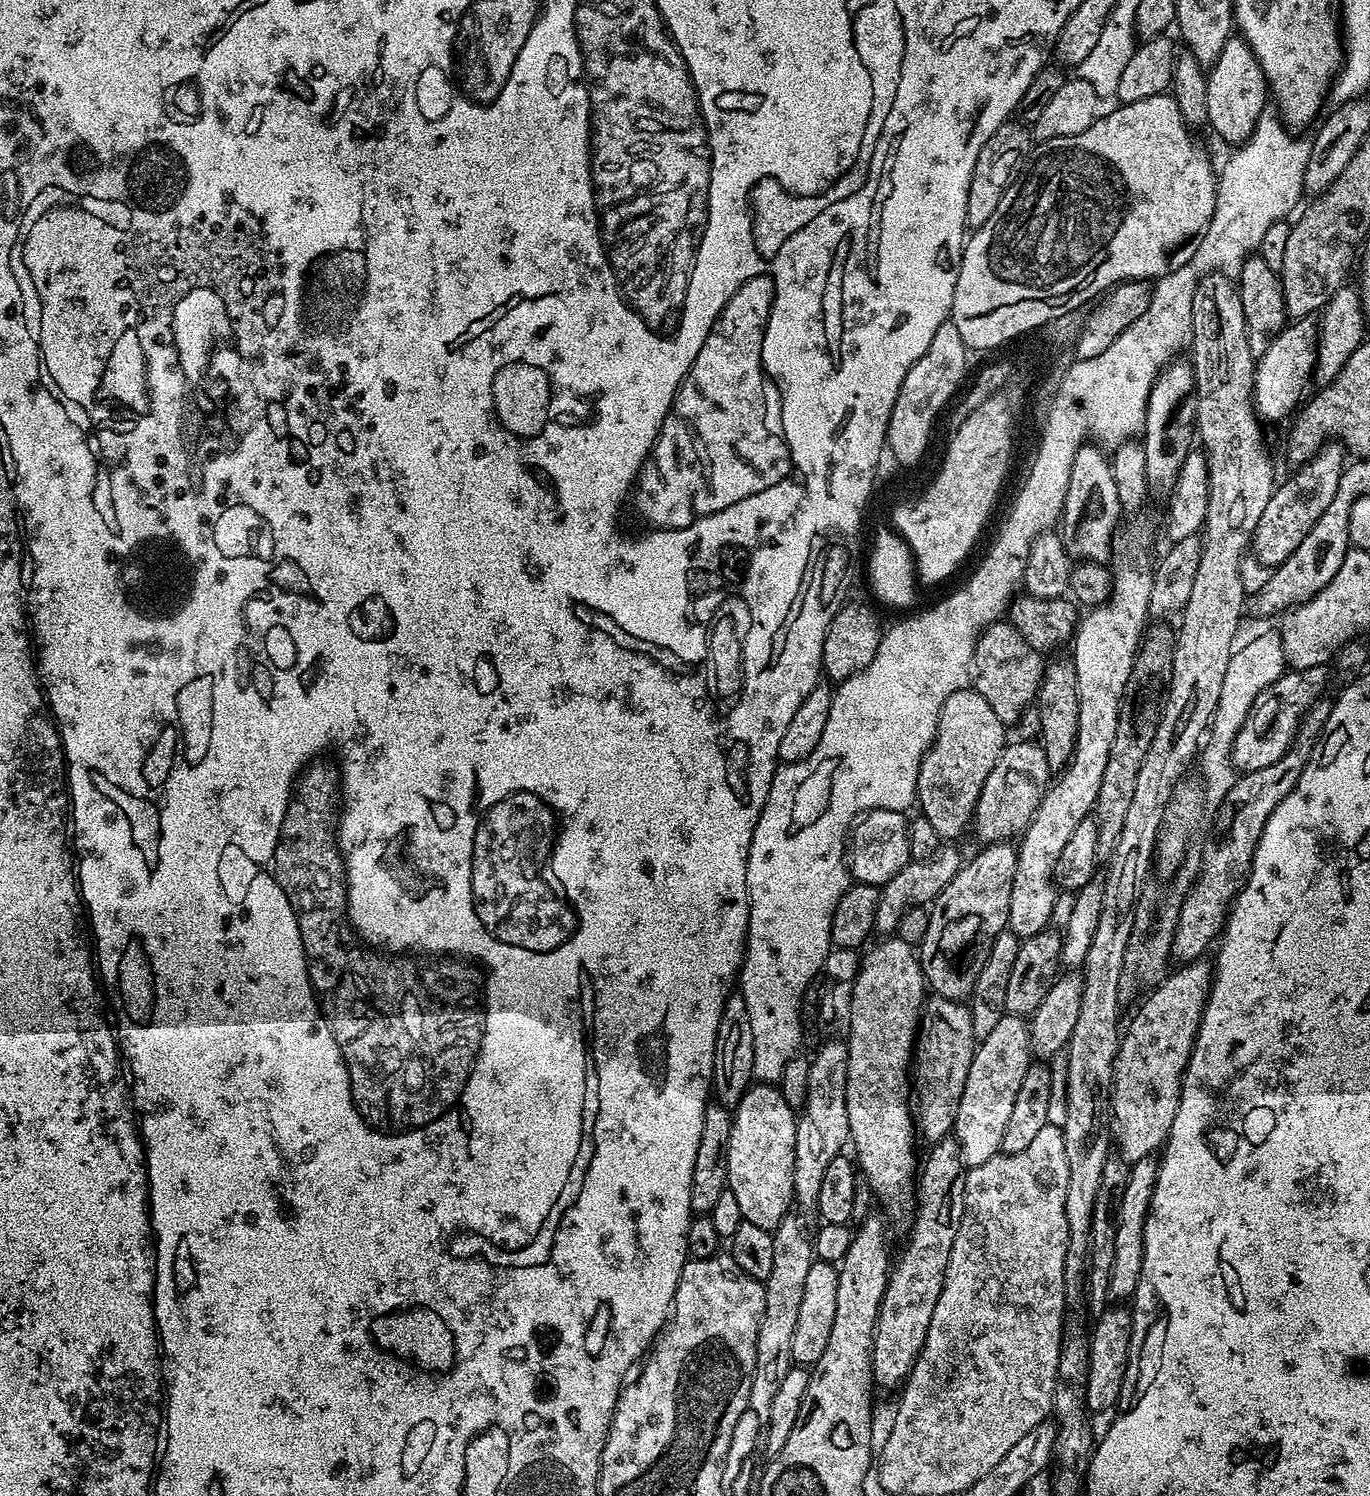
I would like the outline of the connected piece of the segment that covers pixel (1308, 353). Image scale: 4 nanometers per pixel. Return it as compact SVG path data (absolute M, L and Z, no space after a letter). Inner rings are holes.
M1315 319L1292 320L1273 338L1270 346L1266 346L1266 354L1262 354L1256 360L1252 403L1261 421L1284 419L1287 421L1301 403L1300 395L1303 394L1308 380L1310 384L1310 377L1314 372L1317 335L1318 324ZM1292 407L1294 407L1293 412Z

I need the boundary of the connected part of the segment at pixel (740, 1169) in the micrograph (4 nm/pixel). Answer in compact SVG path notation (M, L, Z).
M756 1082L744 1091L744 1097L735 1104L731 1115L727 1191L738 1198L744 1223L762 1226L762 1230L773 1233L778 1222L794 1208L797 1113L787 1105L775 1083Z

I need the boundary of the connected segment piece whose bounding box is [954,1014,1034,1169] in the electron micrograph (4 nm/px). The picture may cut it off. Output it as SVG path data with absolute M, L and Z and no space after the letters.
M1005 1014L994 1031L976 1045L966 1090L962 1090L962 1102L958 1102L954 1129L965 1169L982 1166L982 1162L990 1162L990 1158L1000 1152L1002 1134L1006 1134L1010 1113L1014 1110L1014 1098L1022 1086L1022 1078L1026 1078L1026 1070L1034 1063L1029 1025L1025 1017Z

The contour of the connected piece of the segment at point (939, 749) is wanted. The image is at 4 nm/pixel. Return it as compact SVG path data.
M969 686L950 694L946 702L942 702L942 710L938 714L938 730L936 738L928 748L928 753L920 760L918 770L918 786L916 787L916 798L919 811L927 818L930 825L940 836L941 841L952 842L966 828L973 823L976 803L979 795L982 794L983 783L993 770L994 764L998 762L1006 745L1006 725L1000 721L998 714L994 714L994 709L990 707L990 702L982 698L975 688Z

